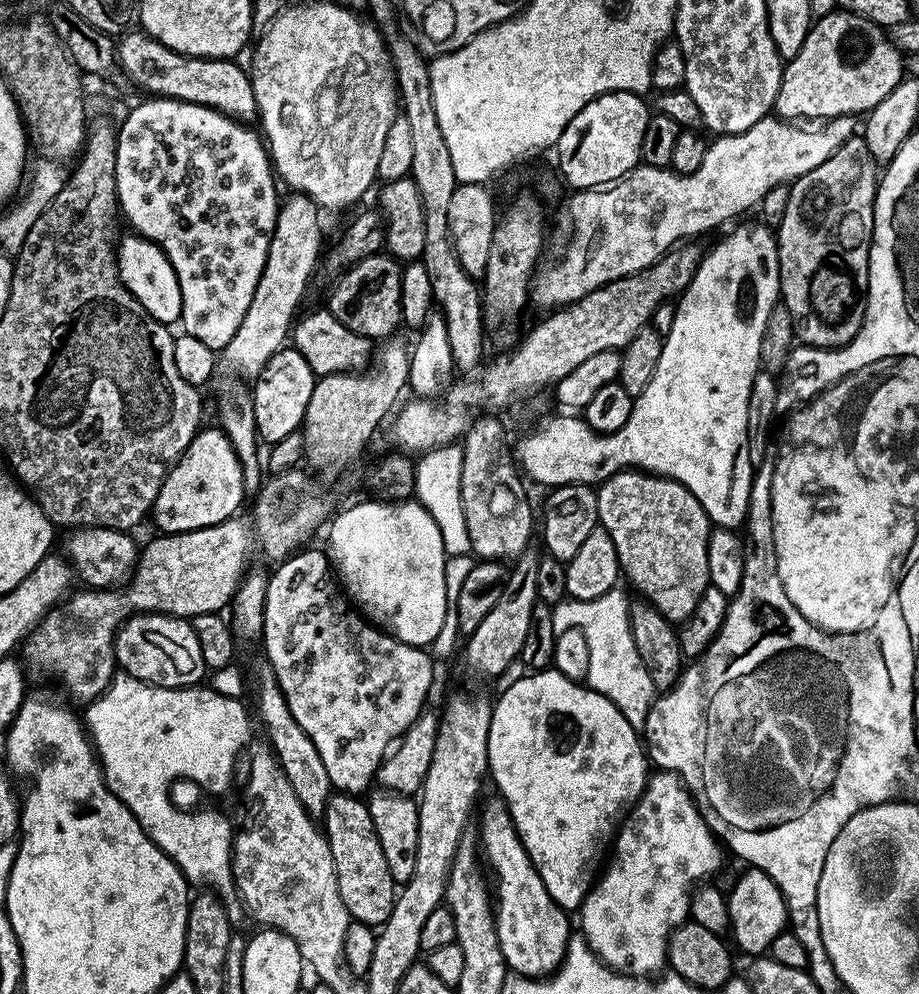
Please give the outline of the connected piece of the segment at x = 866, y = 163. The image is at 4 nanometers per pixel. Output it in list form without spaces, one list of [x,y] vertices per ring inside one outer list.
[[[854,134],[837,152],[830,154],[822,166],[814,166],[810,174],[802,174],[790,185],[790,202],[786,202],[786,214],[782,214],[782,222],[774,235],[780,263],[780,300],[786,310],[790,310],[792,330],[800,344],[841,348],[851,342],[862,326],[877,183],[878,165],[863,135]]]

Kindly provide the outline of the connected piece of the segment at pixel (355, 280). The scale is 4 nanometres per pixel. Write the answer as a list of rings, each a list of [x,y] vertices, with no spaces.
[[[377,254],[362,258],[358,263],[345,268],[331,285],[327,311],[338,318],[354,334],[367,336],[373,342],[391,337],[396,327],[401,327],[400,318],[400,269],[401,261],[391,254]]]

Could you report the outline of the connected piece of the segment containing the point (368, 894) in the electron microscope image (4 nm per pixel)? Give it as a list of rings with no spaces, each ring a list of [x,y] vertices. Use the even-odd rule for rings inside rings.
[[[356,794],[329,796],[328,805],[324,807],[322,828],[328,837],[330,854],[334,858],[338,894],[342,894],[342,902],[346,902],[349,917],[357,924],[384,924],[386,918],[390,918],[398,885],[392,879],[390,866],[386,866],[382,842],[378,842],[378,834],[374,830],[367,803]]]

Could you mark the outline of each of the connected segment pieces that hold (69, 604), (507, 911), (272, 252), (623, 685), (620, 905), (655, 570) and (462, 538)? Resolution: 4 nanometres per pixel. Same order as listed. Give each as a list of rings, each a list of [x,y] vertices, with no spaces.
[[[233,518],[231,520],[223,520],[214,526],[206,526],[198,530],[190,530],[189,532],[170,532],[167,534],[156,534],[156,537],[149,542],[148,545],[141,547],[138,552],[138,563],[127,581],[126,589],[128,592],[120,592],[124,590],[83,590],[84,592],[73,591],[71,595],[60,601],[56,607],[46,613],[44,619],[37,624],[33,632],[29,632],[26,637],[26,643],[23,645],[24,656],[28,659],[26,661],[27,667],[33,668],[36,672],[45,672],[48,676],[57,676],[58,679],[64,683],[64,688],[76,700],[84,700],[83,702],[91,702],[96,697],[102,695],[107,688],[108,683],[113,676],[117,675],[118,665],[116,663],[116,630],[133,614],[167,614],[174,617],[191,618],[198,614],[210,614],[211,612],[223,613],[225,609],[232,603],[232,596],[240,588],[240,580],[243,578],[245,572],[250,567],[248,555],[252,552],[252,532],[248,529],[248,524],[241,518]]]
[[[492,794],[492,797],[483,804],[484,801],[478,808],[478,816],[480,812],[478,844],[483,855],[484,852],[488,855],[487,867],[489,869],[492,867],[496,871],[494,896],[498,903],[494,911],[502,958],[515,975],[547,978],[564,961],[570,939],[569,913],[559,908],[554,898],[550,898],[538,870],[534,870],[522,846],[520,835],[516,832],[516,823],[513,822],[504,801],[499,795]]]
[[[292,194],[280,206],[280,213],[274,226],[274,234],[268,240],[266,266],[258,278],[254,298],[250,298],[250,310],[238,326],[238,334],[230,338],[222,350],[222,360],[236,372],[255,378],[266,366],[271,356],[285,347],[290,336],[290,329],[297,319],[296,307],[308,288],[308,279],[318,268],[322,256],[320,248],[320,215],[321,209],[309,196]]]
[[[614,587],[593,600],[572,600],[572,608],[567,608],[567,603],[561,602],[553,607],[552,617],[557,633],[568,628],[580,628],[585,635],[586,644],[589,646],[587,687],[610,698],[610,702],[618,706],[626,722],[640,730],[643,729],[648,712],[652,709],[654,689],[650,674],[646,674],[646,666],[642,666],[642,658],[638,658],[638,649],[634,647],[634,634],[630,634],[629,597],[624,597],[620,591],[619,587]]]
[[[656,770],[649,775],[644,792],[624,817],[610,848],[608,869],[606,864],[604,877],[602,872],[578,909],[579,931],[598,959],[614,971],[645,978],[659,973],[668,959],[670,934],[689,919],[692,894],[698,882],[707,881],[719,870],[721,845],[699,811],[703,812],[677,773]]]
[[[643,470],[616,472],[599,485],[596,497],[599,527],[604,528],[606,534],[610,534],[610,542],[614,542],[623,579],[628,579],[640,591],[637,593],[649,604],[653,604],[658,614],[662,614],[668,621],[688,620],[690,614],[694,614],[694,606],[698,606],[702,594],[710,587],[706,566],[710,521],[698,498],[694,498],[694,494],[690,494],[690,490],[677,480],[653,476],[651,472]]]
[[[459,443],[438,446],[423,453],[415,461],[415,499],[434,518],[438,534],[442,534],[442,546],[448,556],[472,552],[470,534],[466,530],[466,514],[462,510],[462,447]]]

